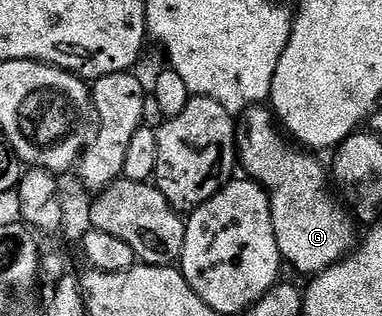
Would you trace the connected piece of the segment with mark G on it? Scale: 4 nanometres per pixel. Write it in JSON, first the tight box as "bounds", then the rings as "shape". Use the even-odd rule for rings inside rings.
{"bounds":[236,106,358,277],"shape":[[[267,106],[249,107],[236,119],[236,153],[243,174],[259,183],[272,200],[274,237],[287,266],[315,277],[354,250],[358,234],[352,228],[353,216],[334,194],[325,164],[323,167],[315,154],[289,141]]]}

